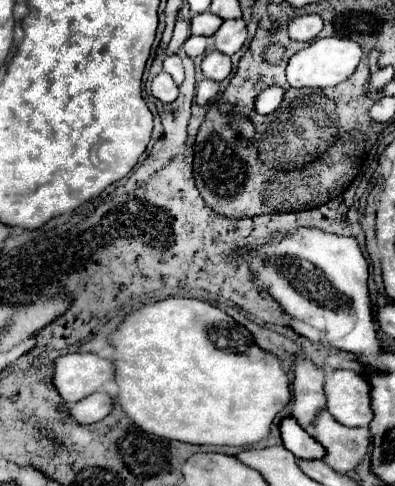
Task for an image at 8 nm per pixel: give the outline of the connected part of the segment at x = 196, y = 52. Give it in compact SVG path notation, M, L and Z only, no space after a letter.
M190 36L186 42L184 42L184 52L190 56L190 58L196 58L196 56L202 56L208 48L208 38L204 36Z

